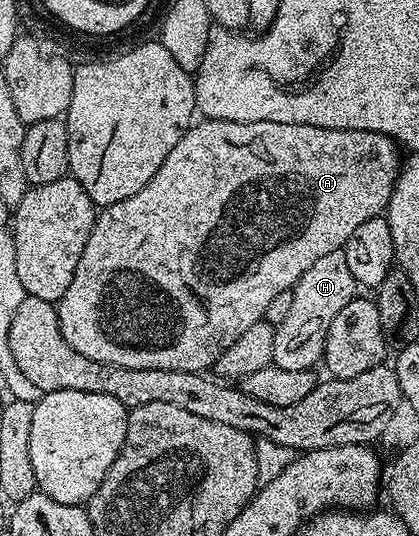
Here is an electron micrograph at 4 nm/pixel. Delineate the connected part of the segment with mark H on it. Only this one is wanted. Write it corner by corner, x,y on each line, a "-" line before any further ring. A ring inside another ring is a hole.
343,250
326,253
326,257
318,257
318,261
314,261
314,265
310,265
310,269
302,273
302,277
291,292
290,309
286,312
286,317
280,323
275,324
272,362
282,369
312,369
317,366
315,363
319,364
324,358
326,333
330,333
330,324
334,322
334,317
338,317
342,305
350,305
350,301
358,295
358,284
350,273
350,265
346,262

